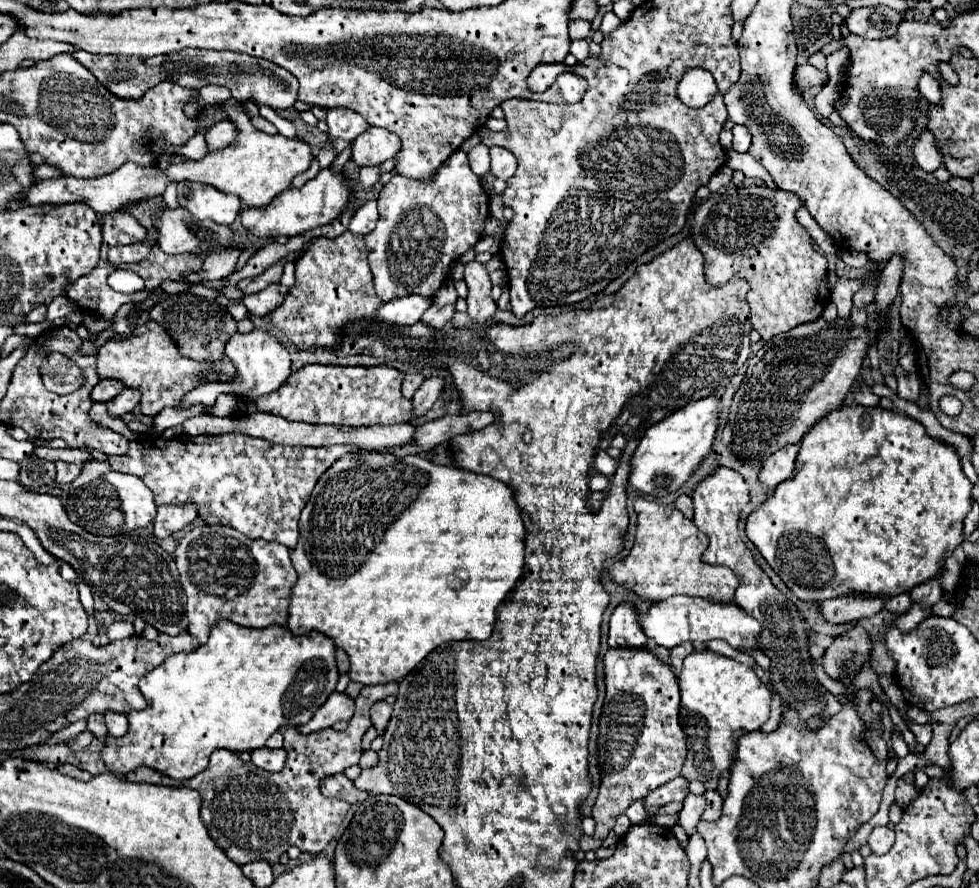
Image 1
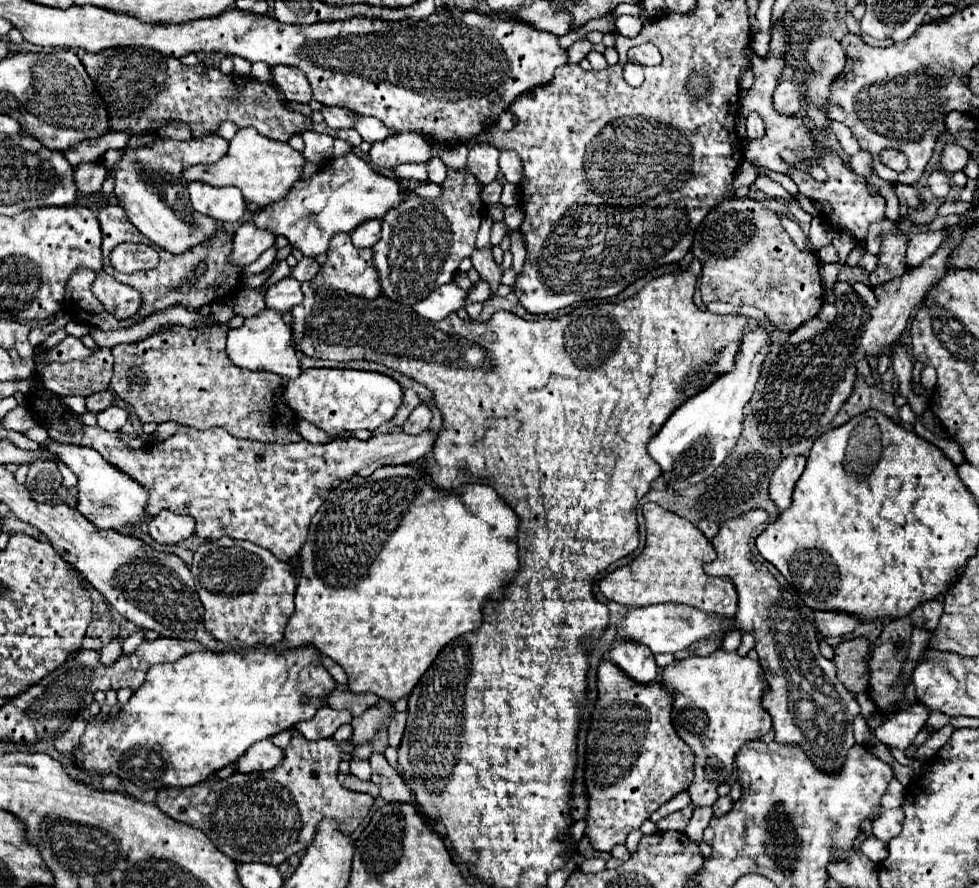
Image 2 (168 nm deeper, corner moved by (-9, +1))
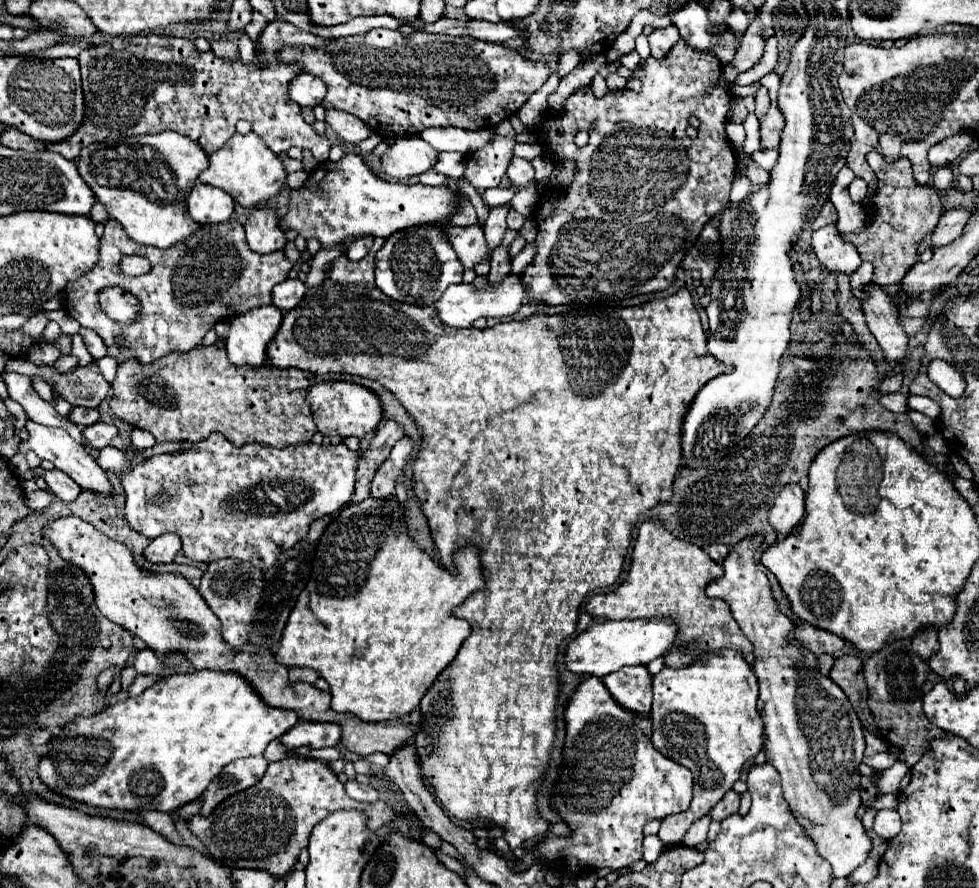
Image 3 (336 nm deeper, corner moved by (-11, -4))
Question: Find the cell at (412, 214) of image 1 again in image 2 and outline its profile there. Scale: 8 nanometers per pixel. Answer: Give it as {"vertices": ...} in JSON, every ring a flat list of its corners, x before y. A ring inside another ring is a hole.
{"vertices":[[448,168,438,198,420,198,410,192,404,204,386,212,382,218,382,238,374,244,374,264,380,274,382,292,390,300,412,306,434,292,434,288,454,280,460,260,468,258,474,250,476,234,486,214,480,190,480,180,474,178,468,168]]}

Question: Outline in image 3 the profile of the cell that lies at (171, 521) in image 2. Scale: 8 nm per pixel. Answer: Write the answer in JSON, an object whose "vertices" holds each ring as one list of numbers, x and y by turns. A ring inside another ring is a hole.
{"vertices":[[166,533,162,537,156,537,144,549,144,559,150,563,172,563,178,551,180,551,180,537,174,533]]}

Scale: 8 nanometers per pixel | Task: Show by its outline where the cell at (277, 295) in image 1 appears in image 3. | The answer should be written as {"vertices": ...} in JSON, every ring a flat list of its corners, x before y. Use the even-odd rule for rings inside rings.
{"vertices":[[286,279,284,283,276,285,276,289,272,291,274,305,282,311,290,311,300,303,300,299,304,297,304,291,306,291,306,285,300,279]]}

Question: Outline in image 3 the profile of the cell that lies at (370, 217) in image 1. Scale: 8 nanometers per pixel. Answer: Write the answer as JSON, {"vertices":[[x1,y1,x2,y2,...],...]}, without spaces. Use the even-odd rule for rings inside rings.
{"vertices":[[364,235,364,237,354,239,354,241,350,243,346,255,348,255,352,261,360,261,360,259,370,251,370,247,372,247,372,239,374,239,372,235]]}

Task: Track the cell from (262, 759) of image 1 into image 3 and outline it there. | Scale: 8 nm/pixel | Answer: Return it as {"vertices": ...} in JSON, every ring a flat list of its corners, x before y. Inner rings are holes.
{"vertices":[[248,757,248,759,236,759,232,763,228,763,222,773,218,773,208,789,200,795,202,799,202,807,200,807,200,815,208,817,226,797,236,795,248,787,252,787,254,783,258,783,266,771,268,763,264,757]]}

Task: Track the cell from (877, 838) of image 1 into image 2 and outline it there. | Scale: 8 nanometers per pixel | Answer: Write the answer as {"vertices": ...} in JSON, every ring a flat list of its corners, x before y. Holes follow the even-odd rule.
{"vertices":[[898,808,884,810,880,818,872,822,872,832,882,842,890,842,894,836,900,834,900,830,902,830,902,812]]}

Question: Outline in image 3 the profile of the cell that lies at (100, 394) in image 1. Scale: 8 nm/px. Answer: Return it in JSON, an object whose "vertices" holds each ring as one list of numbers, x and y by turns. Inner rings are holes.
{"vertices":[[72,407,68,419,76,425,88,427,88,425,94,425,100,419,100,413,98,413,98,409,76,409,76,407]]}

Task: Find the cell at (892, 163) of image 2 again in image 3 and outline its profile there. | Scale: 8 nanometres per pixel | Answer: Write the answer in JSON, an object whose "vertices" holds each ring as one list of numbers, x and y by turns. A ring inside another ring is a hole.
{"vertices":[[876,151,868,153,866,159,878,177,876,195,870,199,872,217,870,221,866,221,866,227,860,233,850,233,842,237,844,241,856,247,858,255,864,261,870,261,874,265,872,283,886,287,892,283,900,283,904,279,904,273,908,273,908,269,916,263,918,247,924,235,936,229,942,215,942,205,940,205,940,195,936,189,914,181,912,165,908,159,886,163]]}

